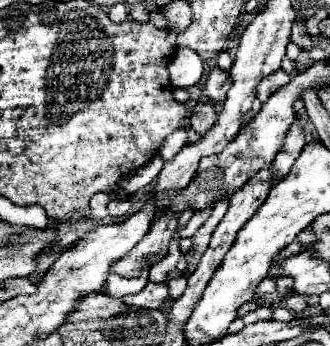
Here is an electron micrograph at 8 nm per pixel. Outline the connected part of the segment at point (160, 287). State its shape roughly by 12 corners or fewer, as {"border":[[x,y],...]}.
{"border":[[148,280],[144,290],[124,298],[128,306],[162,308],[168,300],[164,282]]}

